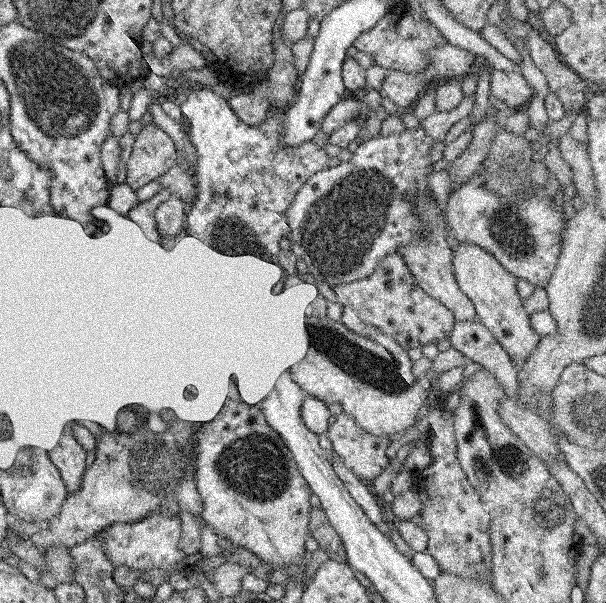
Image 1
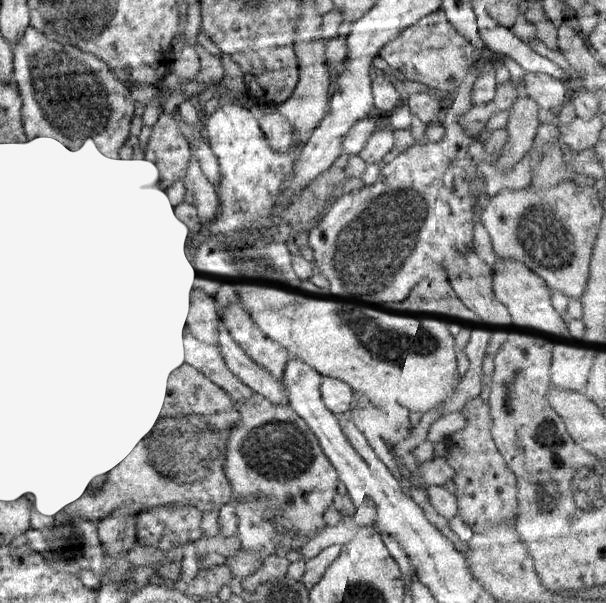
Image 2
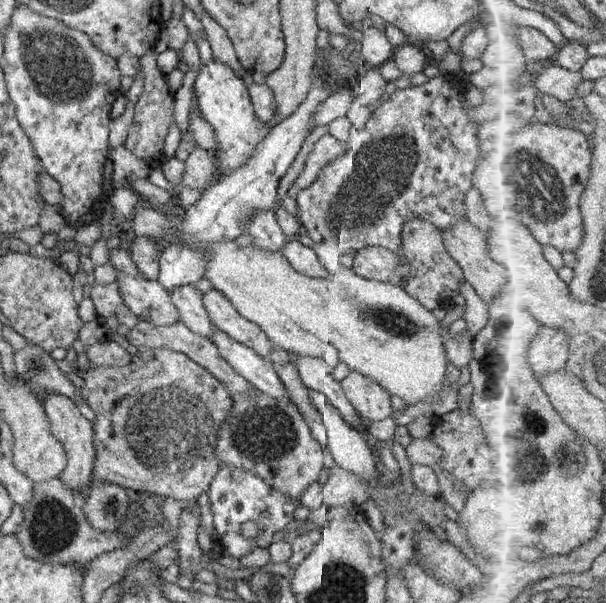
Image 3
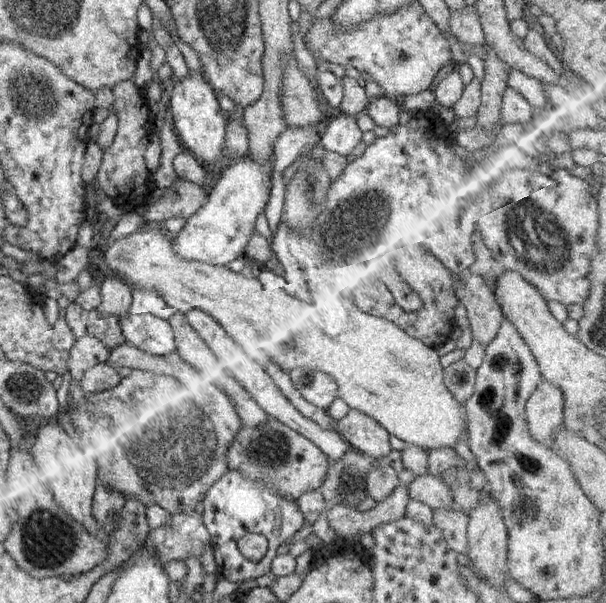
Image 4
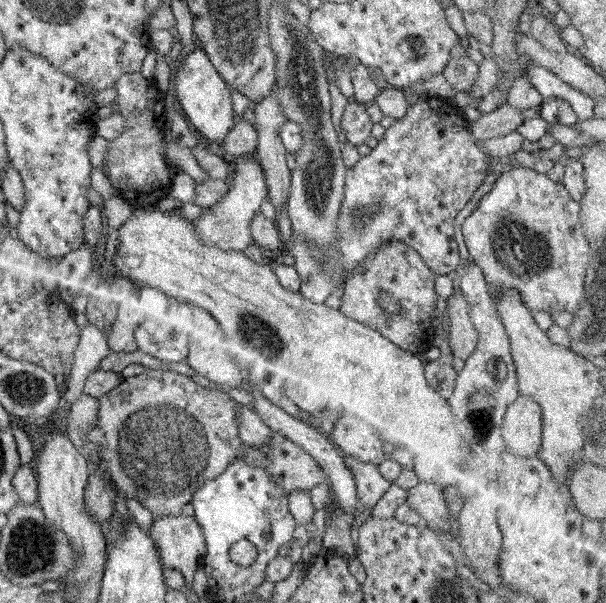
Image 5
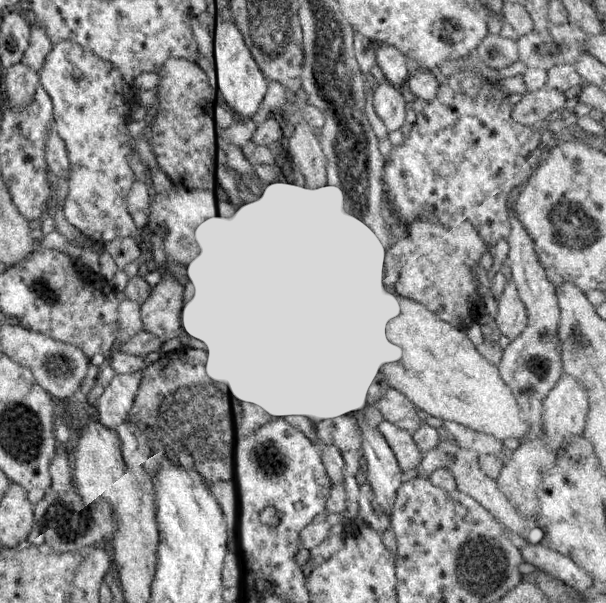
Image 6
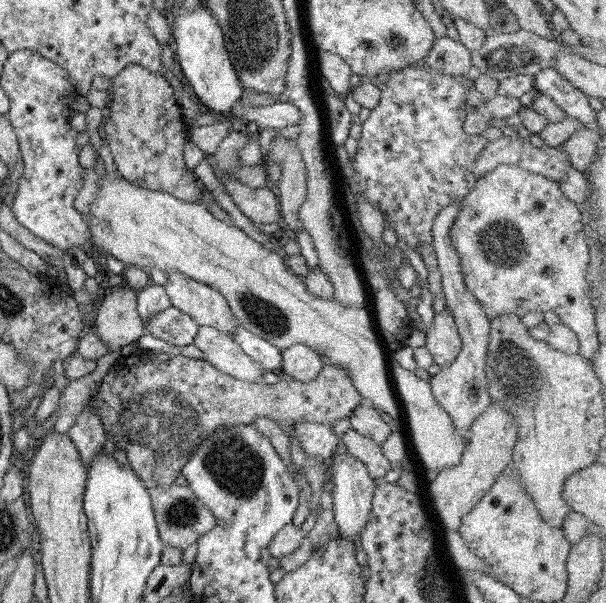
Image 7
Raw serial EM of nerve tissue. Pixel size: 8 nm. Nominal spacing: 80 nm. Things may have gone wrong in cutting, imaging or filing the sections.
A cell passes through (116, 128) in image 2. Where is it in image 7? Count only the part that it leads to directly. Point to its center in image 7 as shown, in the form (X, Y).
(42, 96)

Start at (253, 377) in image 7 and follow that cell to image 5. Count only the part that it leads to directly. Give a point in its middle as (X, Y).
(204, 359)

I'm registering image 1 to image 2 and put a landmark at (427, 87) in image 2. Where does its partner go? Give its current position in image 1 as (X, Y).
(399, 73)

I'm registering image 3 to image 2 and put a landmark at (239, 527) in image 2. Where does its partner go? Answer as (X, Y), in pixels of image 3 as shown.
(223, 514)

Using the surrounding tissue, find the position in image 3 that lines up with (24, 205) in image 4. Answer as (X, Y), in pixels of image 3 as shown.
(48, 177)

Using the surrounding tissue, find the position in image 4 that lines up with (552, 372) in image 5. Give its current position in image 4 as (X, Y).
(571, 367)

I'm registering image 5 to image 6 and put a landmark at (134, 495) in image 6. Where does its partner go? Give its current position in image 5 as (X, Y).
(81, 528)

